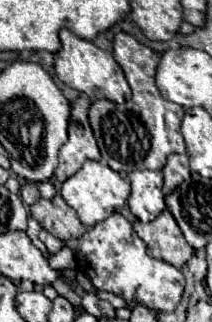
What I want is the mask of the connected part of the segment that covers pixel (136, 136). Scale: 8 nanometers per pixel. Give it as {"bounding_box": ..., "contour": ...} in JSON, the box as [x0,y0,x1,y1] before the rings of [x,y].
{"bounding_box":[89,32,185,172],"contour":[[[119,32],[113,40],[113,56],[125,72],[125,78],[133,90],[133,108],[129,110],[111,110],[113,104],[107,100],[95,100],[89,106],[89,124],[93,128],[95,140],[99,144],[103,162],[107,162],[115,172],[133,172],[133,170],[161,170],[169,154],[185,152],[185,140],[181,134],[181,120],[185,110],[165,100],[155,84],[155,70],[159,66],[159,54],[149,46],[135,40],[131,34]]]}

